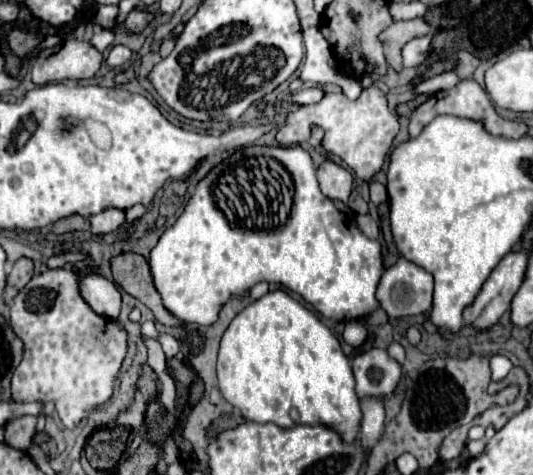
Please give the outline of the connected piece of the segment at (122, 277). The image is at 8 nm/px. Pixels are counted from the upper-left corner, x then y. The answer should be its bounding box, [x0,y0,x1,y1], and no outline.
[112,252,182,326]

